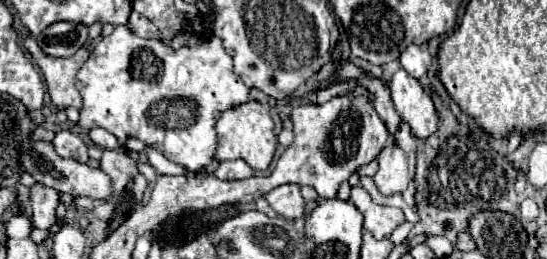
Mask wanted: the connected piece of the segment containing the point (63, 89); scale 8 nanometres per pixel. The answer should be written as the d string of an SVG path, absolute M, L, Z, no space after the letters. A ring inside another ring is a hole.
M26 38L24 46L32 54L36 64L40 66L54 106L58 110L66 110L70 106L80 108L82 98L74 86L74 78L76 78L78 68L90 58L92 52L88 48L80 48L70 58L52 58L52 56L42 56L42 50L38 48L38 44L32 38Z

